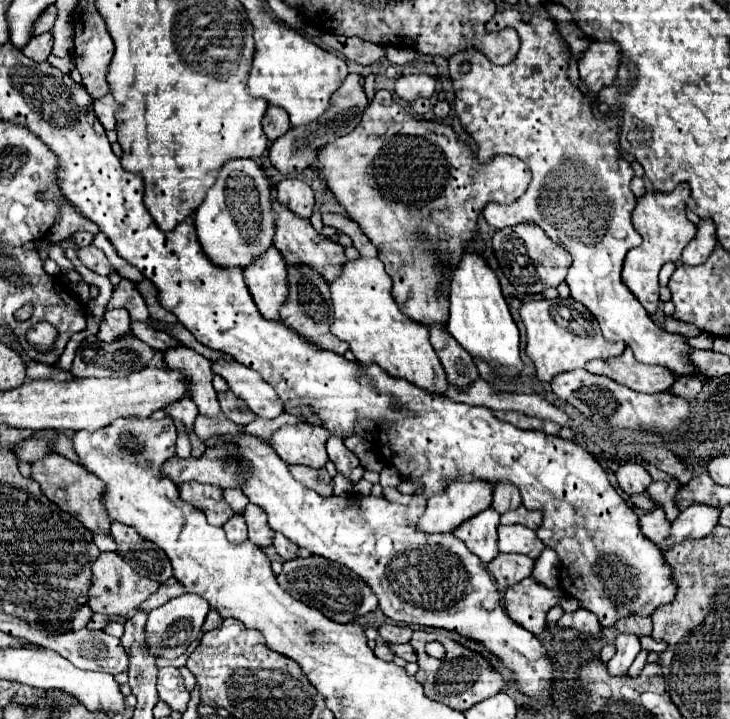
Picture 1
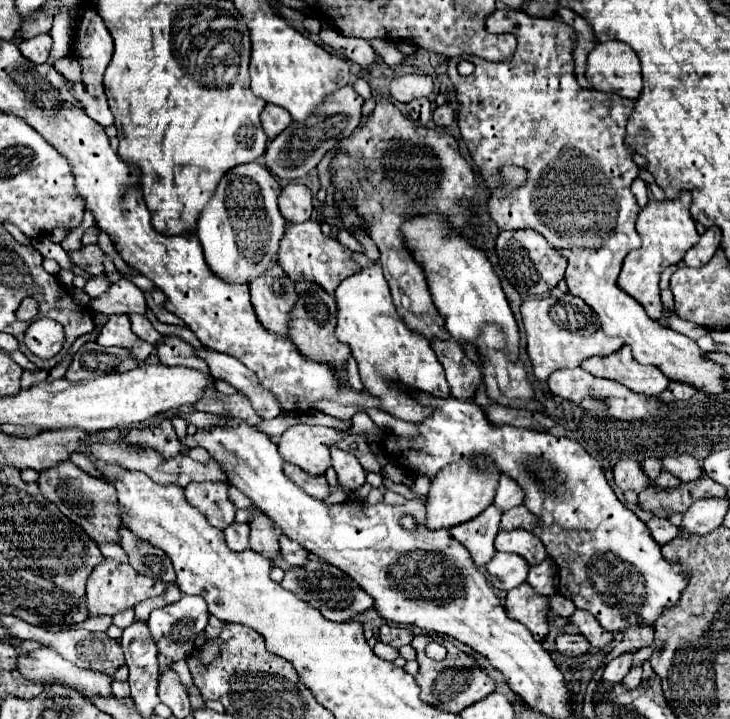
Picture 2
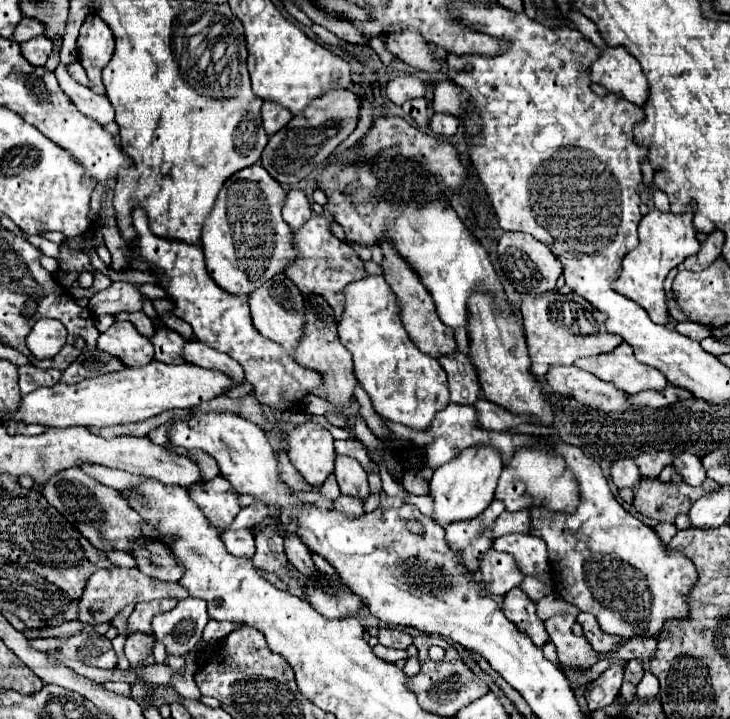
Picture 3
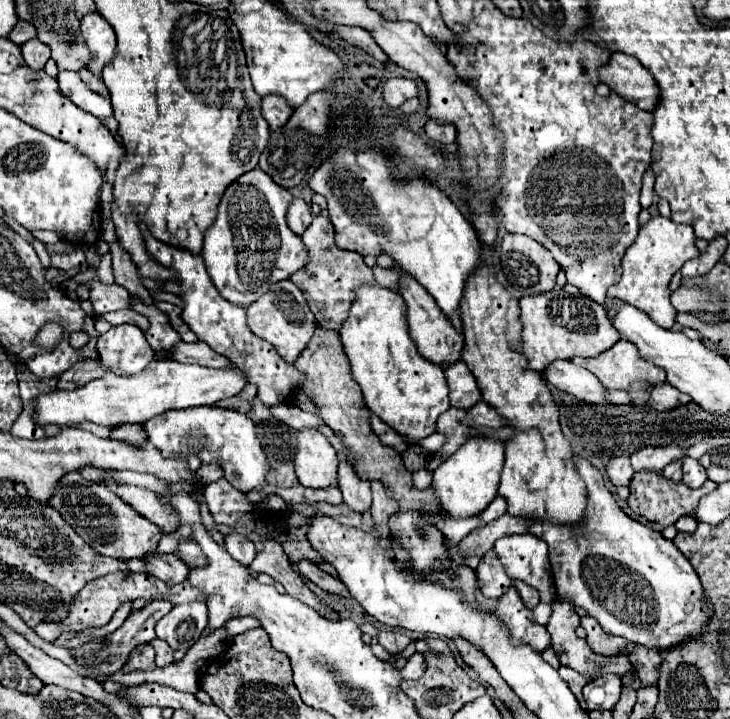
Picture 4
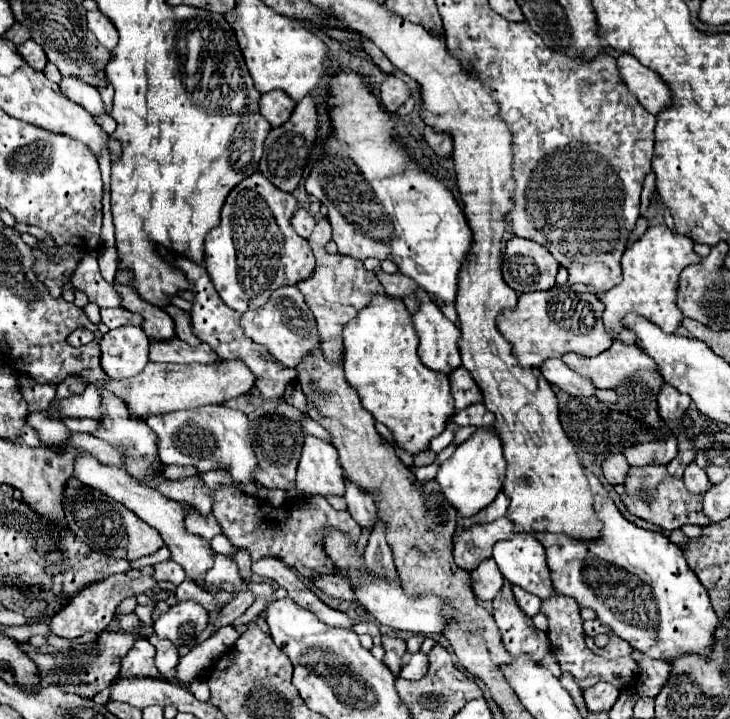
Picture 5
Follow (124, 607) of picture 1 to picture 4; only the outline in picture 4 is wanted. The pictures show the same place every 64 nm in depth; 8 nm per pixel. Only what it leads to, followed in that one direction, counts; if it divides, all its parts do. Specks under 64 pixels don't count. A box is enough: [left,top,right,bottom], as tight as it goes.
[64,572,206,630]

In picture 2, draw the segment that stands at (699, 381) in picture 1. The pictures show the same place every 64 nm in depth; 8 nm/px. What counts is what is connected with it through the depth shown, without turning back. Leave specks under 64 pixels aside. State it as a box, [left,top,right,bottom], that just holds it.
[658,382,698,402]

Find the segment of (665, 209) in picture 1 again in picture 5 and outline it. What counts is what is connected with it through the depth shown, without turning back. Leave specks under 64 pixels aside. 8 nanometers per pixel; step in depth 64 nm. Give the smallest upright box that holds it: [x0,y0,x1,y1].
[600,224,702,344]

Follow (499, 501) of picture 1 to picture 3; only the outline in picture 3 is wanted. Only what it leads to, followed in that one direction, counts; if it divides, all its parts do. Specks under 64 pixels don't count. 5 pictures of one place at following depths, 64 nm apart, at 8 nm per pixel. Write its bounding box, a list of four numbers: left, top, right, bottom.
[496,448,578,512]

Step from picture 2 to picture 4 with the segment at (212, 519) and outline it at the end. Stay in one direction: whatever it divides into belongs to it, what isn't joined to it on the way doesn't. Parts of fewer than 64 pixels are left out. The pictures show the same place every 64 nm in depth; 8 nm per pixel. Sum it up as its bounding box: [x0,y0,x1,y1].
[200,478,252,528]

